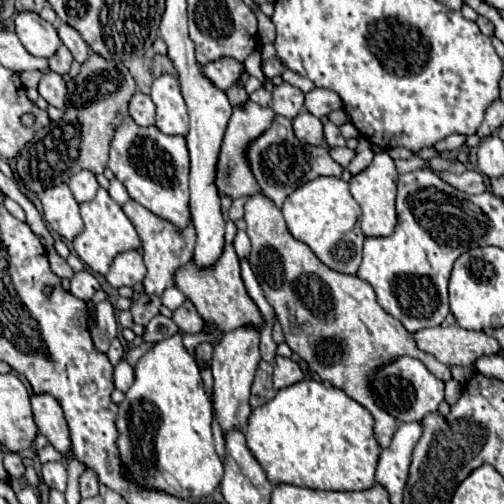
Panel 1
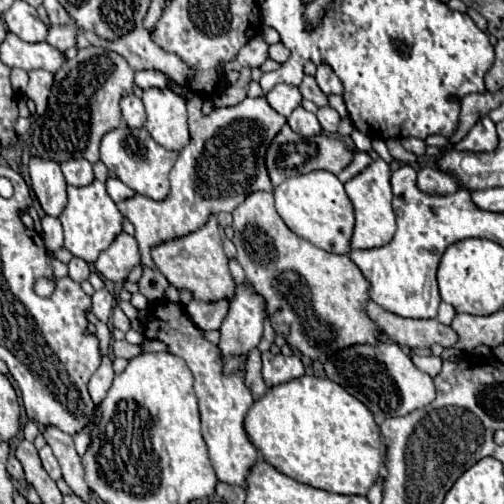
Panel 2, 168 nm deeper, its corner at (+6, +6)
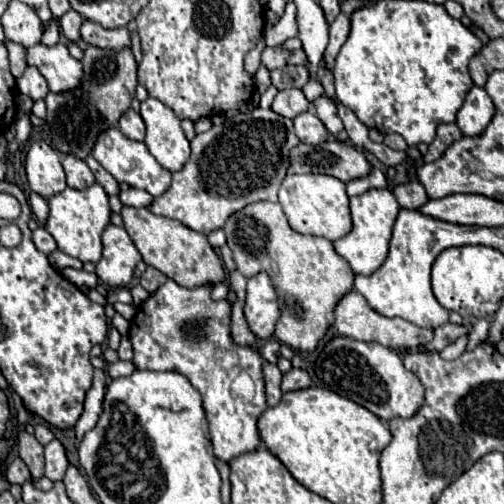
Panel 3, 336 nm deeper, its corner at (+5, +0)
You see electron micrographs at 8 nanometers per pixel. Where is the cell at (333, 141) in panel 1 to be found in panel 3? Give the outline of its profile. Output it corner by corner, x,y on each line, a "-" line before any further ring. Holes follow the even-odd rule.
319,98
319,100
315,102
315,114
317,114
317,118
325,124
325,128
327,128
333,136
337,136
337,134
343,130
343,120
339,118
337,108
335,108
335,104
333,104
329,98

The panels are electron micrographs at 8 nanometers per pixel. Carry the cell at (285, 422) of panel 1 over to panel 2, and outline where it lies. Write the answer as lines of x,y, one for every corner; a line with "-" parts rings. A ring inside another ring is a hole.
302,376
270,388
260,400
252,404
246,414
244,426
252,444
260,450
262,458
282,474
302,484
334,494
366,496
366,492
378,480
384,458
384,444
374,416
360,400
350,396
342,386
328,378

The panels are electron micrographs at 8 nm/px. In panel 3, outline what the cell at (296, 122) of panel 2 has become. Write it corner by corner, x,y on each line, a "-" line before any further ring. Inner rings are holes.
311,110
299,114
293,122
295,122
295,134
297,134
297,138
299,138
301,142
305,142
305,144
319,144
319,142
323,142
323,140
327,138
327,134
329,134
329,132
325,130
323,122
321,122

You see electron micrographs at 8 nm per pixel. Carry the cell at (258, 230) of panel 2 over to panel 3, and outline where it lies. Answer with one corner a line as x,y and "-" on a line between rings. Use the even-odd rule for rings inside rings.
253,202
249,206
245,206
243,210
235,212
225,222
223,230
227,234
227,244
233,252
233,260
237,264
237,270
245,278
253,278
259,272
265,272
271,278
271,284
273,284
275,294
277,294
279,310
281,310
281,318
275,326
275,338
293,350
301,350
301,352
315,350
317,344
325,338
327,330
335,322
335,304
339,304
339,300
347,292
351,292
351,288
353,288
355,274
353,274
351,266
347,264
347,260
343,260
335,252
333,244
327,238
303,236
303,234
291,230
279,202

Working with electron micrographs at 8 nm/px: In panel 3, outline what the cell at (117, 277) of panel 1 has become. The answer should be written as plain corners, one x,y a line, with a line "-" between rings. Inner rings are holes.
109,224
103,232
103,256
95,264
97,278
111,288
125,288
139,262
141,254
127,236
125,228

